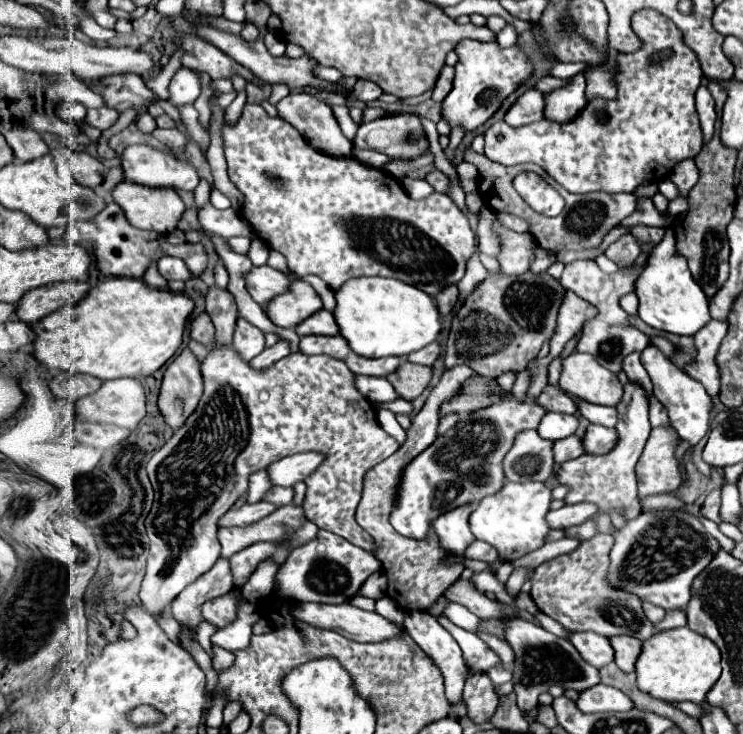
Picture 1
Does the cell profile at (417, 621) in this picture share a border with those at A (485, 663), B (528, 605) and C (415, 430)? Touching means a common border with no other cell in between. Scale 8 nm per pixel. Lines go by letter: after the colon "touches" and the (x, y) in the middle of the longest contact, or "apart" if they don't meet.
A: touches (456, 642)
B: apart
C: touches (415, 609)

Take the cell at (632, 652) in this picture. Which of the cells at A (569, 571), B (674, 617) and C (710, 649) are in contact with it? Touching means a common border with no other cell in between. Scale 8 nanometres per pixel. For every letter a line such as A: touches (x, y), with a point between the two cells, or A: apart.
A: touches (627, 635)
B: apart
C: touches (638, 656)

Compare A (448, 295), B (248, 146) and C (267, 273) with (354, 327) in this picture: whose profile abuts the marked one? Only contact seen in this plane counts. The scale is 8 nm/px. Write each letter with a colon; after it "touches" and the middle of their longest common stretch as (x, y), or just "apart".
A: touches (437, 307)
B: touches (392, 278)
C: apart

